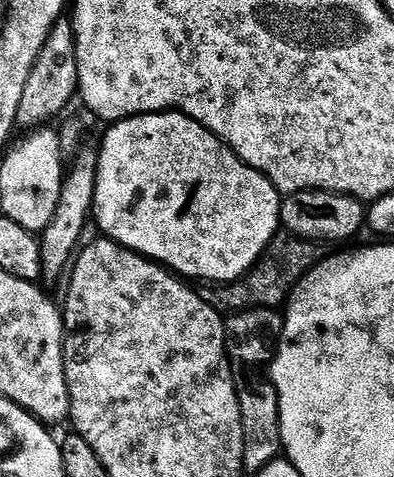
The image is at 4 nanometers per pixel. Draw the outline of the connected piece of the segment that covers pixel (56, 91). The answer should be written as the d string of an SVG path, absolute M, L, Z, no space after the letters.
M66 17L56 22L35 62L24 88L24 94L18 108L16 122L19 126L38 125L58 114L73 97L78 88L78 62L75 57L75 39L73 22Z

